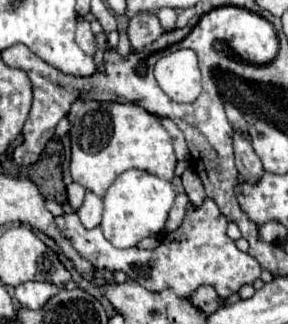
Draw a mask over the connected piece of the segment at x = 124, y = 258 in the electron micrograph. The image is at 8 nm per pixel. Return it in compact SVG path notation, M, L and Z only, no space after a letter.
M205 198L205 202L197 208L193 204L187 204L183 224L175 232L165 234L155 250L141 250L137 246L125 250L113 248L105 240L99 226L93 230L85 230L77 214L55 218L55 222L59 230L67 238L71 238L75 250L83 258L87 258L97 270L121 270L131 280L153 292L171 288L179 298L191 298L199 286L213 286L219 298L229 298L233 292L239 292L241 286L253 284L261 276L259 262L253 256L237 250L235 242L225 234L227 218L221 214L211 198Z

